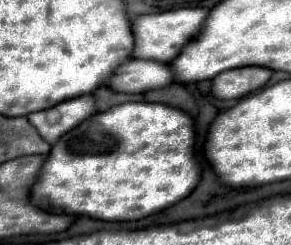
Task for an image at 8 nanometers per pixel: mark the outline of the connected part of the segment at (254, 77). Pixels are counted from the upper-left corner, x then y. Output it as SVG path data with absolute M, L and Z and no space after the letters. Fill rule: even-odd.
M233 68L213 78L213 94L221 100L243 98L263 88L271 78L269 68Z

